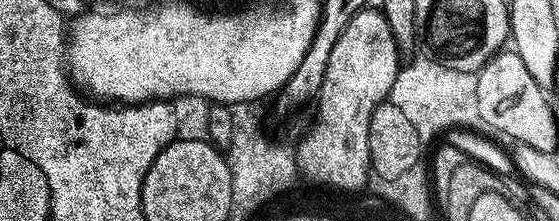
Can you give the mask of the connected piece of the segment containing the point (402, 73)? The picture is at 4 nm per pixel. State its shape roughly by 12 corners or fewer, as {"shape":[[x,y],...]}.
{"shape":[[418,54],[388,100],[422,144],[463,125],[475,75]]}

